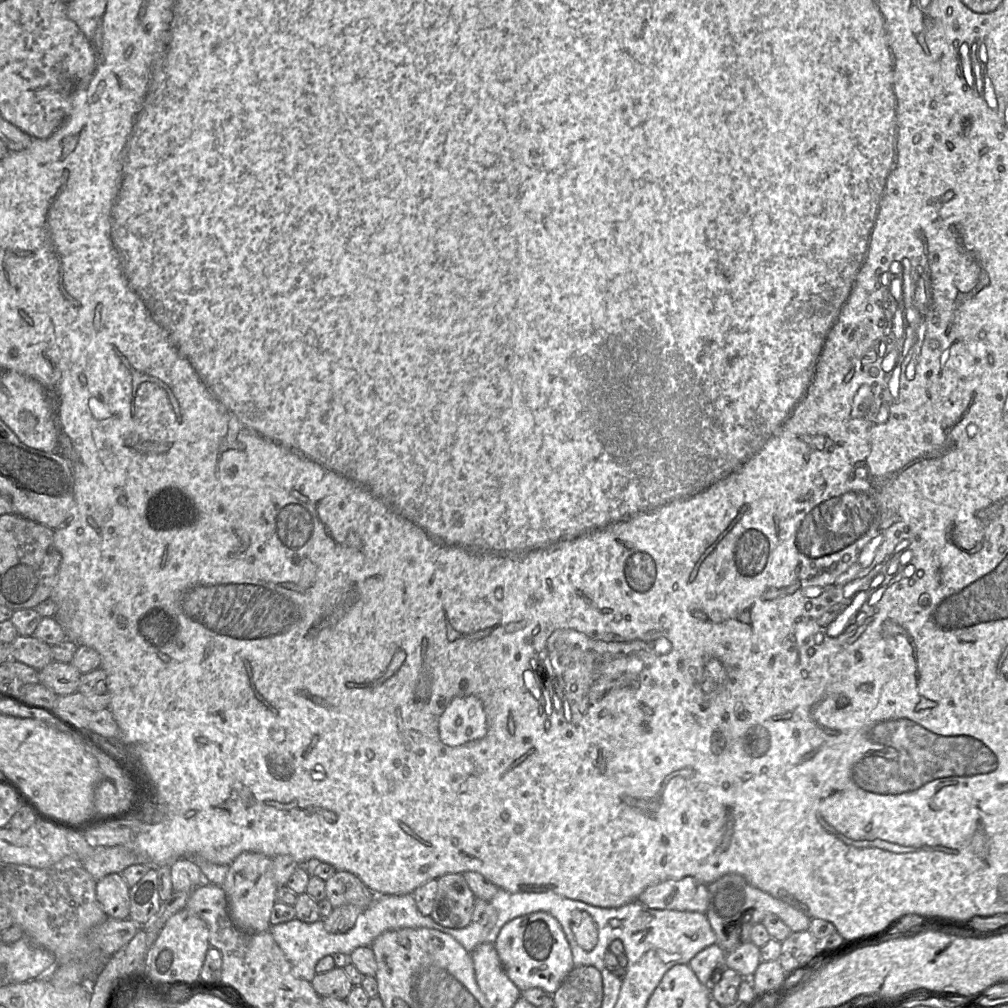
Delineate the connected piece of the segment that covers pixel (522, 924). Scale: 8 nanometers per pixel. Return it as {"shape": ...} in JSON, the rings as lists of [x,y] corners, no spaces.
{"shape":[[[534,912],[507,922],[494,946],[507,976],[521,992],[541,988],[552,995],[575,967],[570,944],[560,923],[547,912]]]}

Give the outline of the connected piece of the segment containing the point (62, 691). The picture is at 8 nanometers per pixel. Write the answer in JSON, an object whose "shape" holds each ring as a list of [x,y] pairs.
{"shape":[[[53,661],[39,671],[39,683],[59,696],[77,692],[81,673],[70,663]]]}

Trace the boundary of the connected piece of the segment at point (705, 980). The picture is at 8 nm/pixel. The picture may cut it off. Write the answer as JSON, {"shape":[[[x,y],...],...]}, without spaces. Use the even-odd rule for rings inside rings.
{"shape":[[[717,943],[710,945],[694,956],[688,965],[694,971],[699,981],[705,986],[716,984],[720,971],[726,967],[725,950]]]}

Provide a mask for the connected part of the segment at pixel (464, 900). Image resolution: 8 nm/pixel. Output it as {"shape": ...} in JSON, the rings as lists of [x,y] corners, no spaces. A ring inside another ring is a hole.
{"shape":[[[460,873],[437,879],[437,892],[431,918],[444,927],[461,929],[468,926],[474,910],[475,895]]]}

